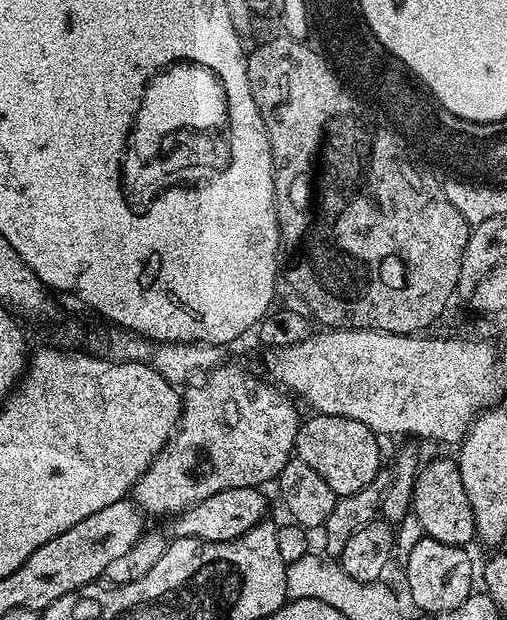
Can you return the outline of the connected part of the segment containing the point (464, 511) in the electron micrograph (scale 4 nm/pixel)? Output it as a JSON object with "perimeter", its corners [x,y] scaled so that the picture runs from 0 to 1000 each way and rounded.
{"perimeter":[[[892,735],[862,737],[828,752],[822,777],[815,782],[811,824],[826,837],[832,861],[866,869],[866,876],[917,882],[927,877],[925,871],[935,871],[937,831],[913,785],[913,766]]]}

